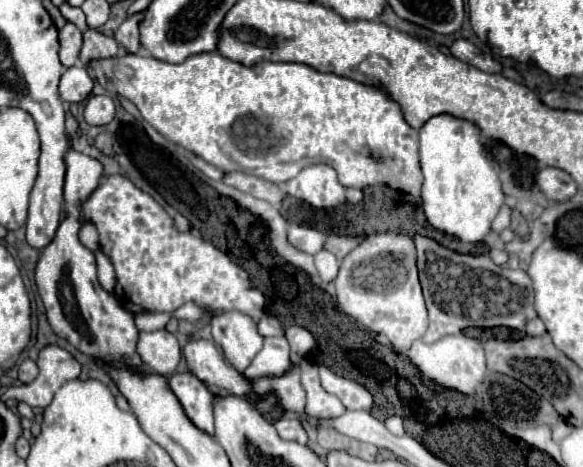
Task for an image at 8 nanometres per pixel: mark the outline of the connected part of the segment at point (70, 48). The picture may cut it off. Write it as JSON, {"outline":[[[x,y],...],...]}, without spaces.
{"outline":[[[66,22],[66,26],[60,30],[60,62],[64,66],[76,66],[78,54],[83,42],[83,34],[74,24]]]}

